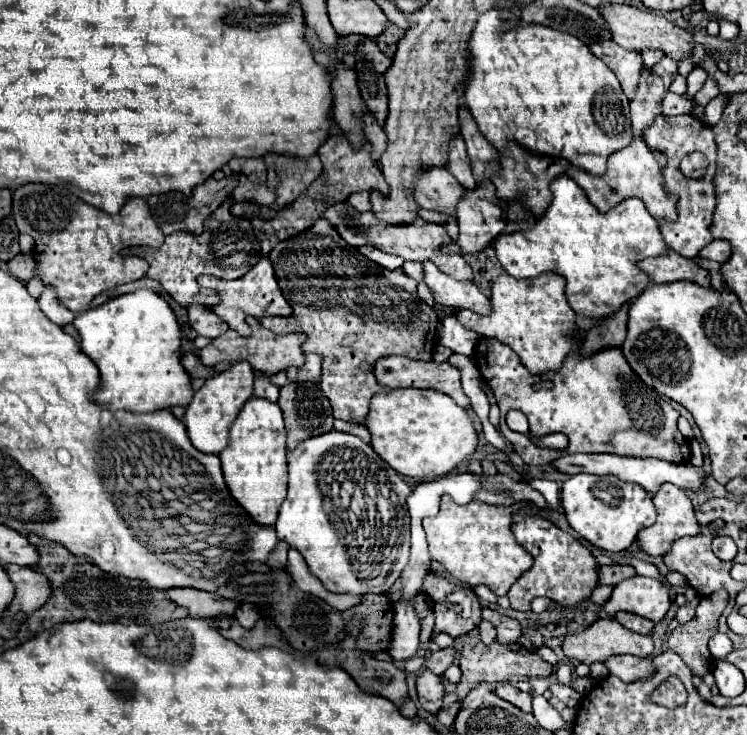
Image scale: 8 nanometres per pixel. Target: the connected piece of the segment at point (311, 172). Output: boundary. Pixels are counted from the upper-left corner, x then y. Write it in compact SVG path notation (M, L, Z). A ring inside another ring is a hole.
M266 154L264 162L268 170L268 186L276 192L276 208L294 202L320 176L320 158L316 154L310 162L292 156L284 158L280 154Z

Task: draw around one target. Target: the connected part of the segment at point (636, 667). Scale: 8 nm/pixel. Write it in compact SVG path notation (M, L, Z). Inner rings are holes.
M612 656L604 664L614 676L618 676L624 682L650 678L652 670L656 670L656 666L652 664L652 658L638 658L638 656Z

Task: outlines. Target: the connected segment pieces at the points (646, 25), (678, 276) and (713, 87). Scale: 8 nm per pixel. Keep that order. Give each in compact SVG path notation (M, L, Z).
M610 4L608 8L602 10L602 14L604 14L604 18L606 18L606 22L608 22L610 30L612 30L614 42L618 42L620 46L624 46L628 50L636 50L636 52L642 52L646 48L662 50L666 56L670 56L676 62L692 56L692 50L694 50L694 38L692 38L692 34L688 30L684 30L684 28L674 26L672 22L668 22L658 12L638 10L638 8L632 8L632 6Z
M670 252L668 256L644 258L638 264L650 276L650 280L656 282L656 284L688 280L688 282L696 282L696 284L700 284L704 288L710 288L710 274L708 274L708 270L700 268L694 260L684 258L684 256L676 254L676 252Z
M708 76L708 80L704 82L704 86L702 86L702 90L694 96L694 100L700 104L700 106L706 106L714 96L718 96L720 94L720 90L718 90L718 84L716 84L716 80L714 78L710 78Z

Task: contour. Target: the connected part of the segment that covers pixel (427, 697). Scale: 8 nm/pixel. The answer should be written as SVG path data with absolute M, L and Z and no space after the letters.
M424 670L424 674L416 680L416 688L422 708L430 714L436 714L442 708L442 698L444 698L442 678L432 674L430 670Z

